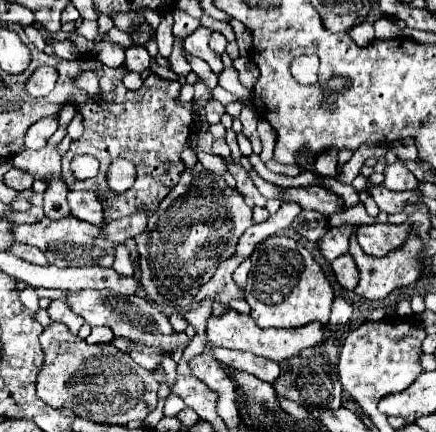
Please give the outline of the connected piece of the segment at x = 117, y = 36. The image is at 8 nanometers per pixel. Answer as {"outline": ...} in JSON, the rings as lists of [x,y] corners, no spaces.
{"outline":[[[116,26],[106,34],[106,39],[110,42],[120,44],[125,49],[133,45],[139,45],[133,41],[129,33],[119,30]]]}

